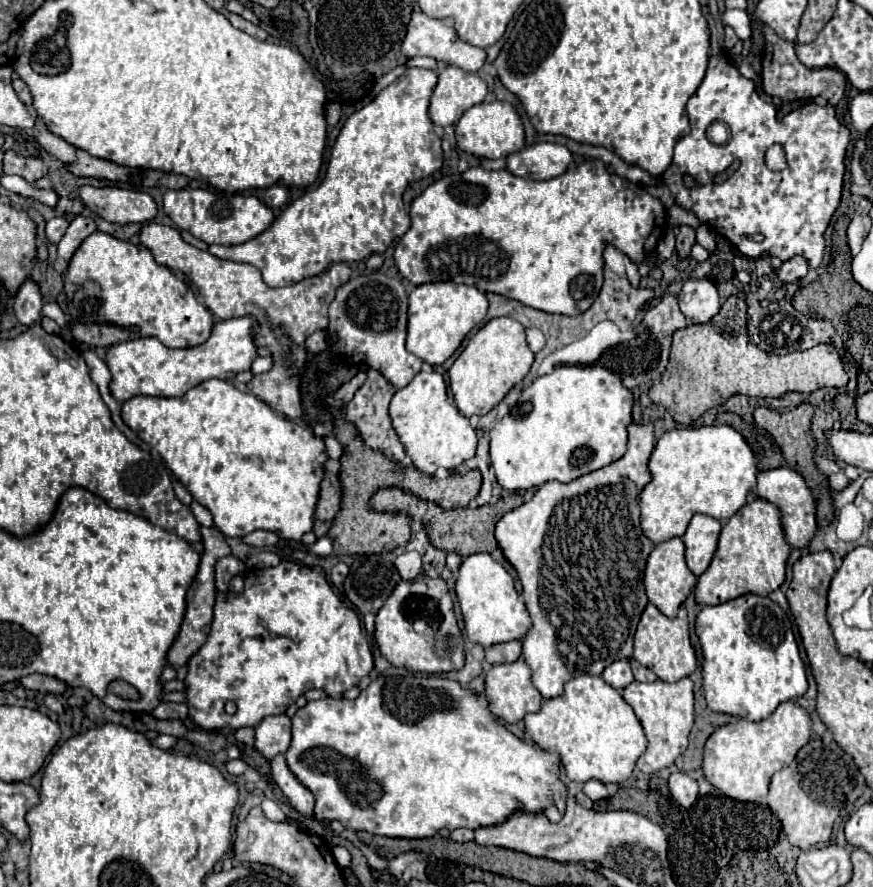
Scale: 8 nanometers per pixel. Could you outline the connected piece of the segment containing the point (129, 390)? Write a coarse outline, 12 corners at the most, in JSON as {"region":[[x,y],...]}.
{"region":[[250,316],[216,322],[196,348],[158,338],[112,344],[120,402],[180,398],[234,380],[256,356]]}

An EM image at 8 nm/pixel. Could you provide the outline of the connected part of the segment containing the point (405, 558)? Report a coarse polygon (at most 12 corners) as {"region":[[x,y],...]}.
{"region":[[404,552],[394,558],[402,580],[420,572],[420,554]]}

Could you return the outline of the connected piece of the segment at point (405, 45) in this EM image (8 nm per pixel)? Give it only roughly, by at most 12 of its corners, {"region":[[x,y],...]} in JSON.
{"region":[[414,12],[402,52],[478,72],[486,50],[464,42],[454,20]]}

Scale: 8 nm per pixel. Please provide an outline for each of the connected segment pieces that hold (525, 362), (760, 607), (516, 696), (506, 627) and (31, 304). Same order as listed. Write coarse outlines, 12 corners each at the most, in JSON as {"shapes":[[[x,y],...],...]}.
{"shapes":[[[482,326],[448,370],[464,416],[488,414],[530,370],[526,330]],[[746,594],[696,618],[710,710],[808,690],[790,618]],[[524,658],[486,674],[490,710],[520,722],[542,708]],[[490,554],[462,562],[456,596],[470,642],[532,628],[512,576]],[[24,282],[14,312],[24,326],[40,322],[42,296],[34,282]]]}

